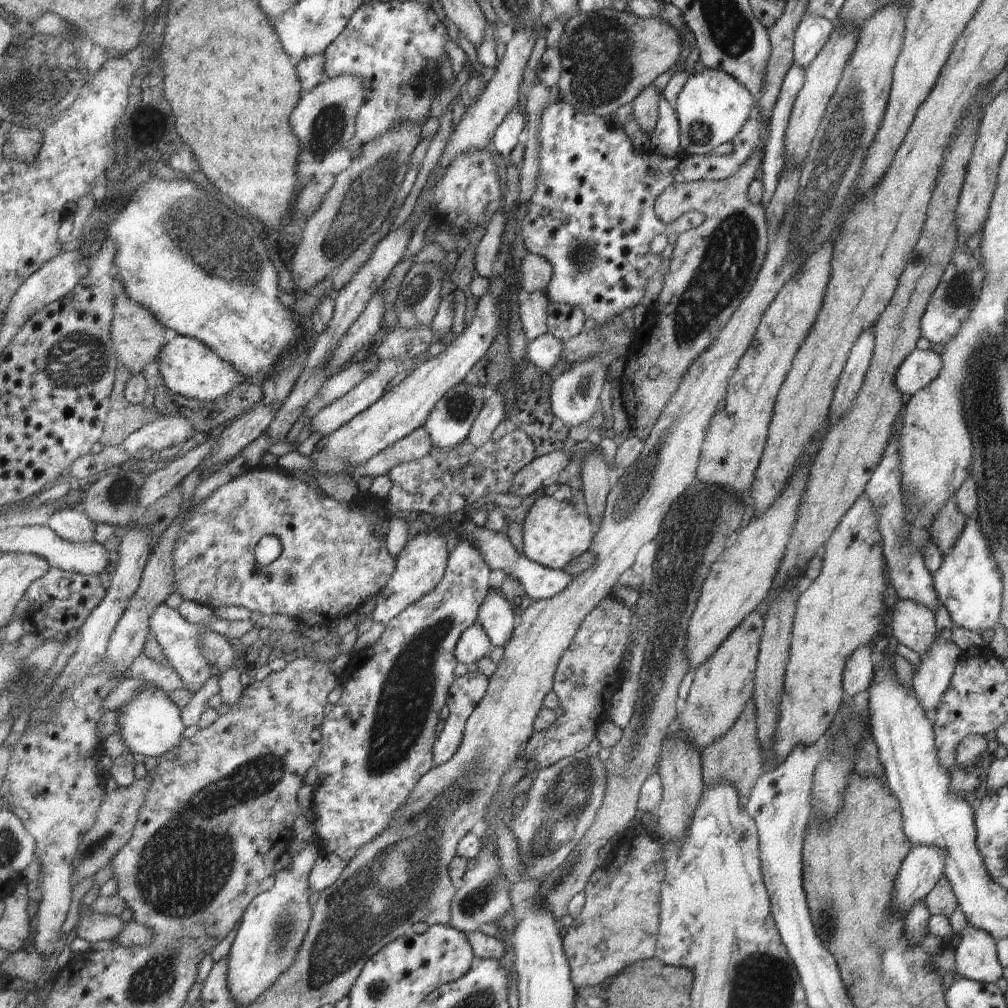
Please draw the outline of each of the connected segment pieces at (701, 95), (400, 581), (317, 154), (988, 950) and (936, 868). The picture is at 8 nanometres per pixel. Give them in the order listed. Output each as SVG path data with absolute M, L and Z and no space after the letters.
M698 66L679 94L675 108L681 126L684 155L708 155L715 146L732 142L749 120L755 104L753 95L734 75Z
M438 530L423 532L415 538L409 538L396 558L398 562L397 571L387 582L387 586L377 594L376 605L371 614L373 622L388 625L399 614L403 614L407 608L411 608L421 598L433 592L443 577L446 576L449 557L447 538Z
M342 74L337 78L327 78L311 90L303 90L301 102L291 116L297 138L303 146L303 162L323 160L331 156L335 149L345 148L358 129L359 110L365 102L365 78Z
M967 923L954 946L954 966L956 972L966 979L997 982L1002 968L997 962L995 939Z
M915 845L903 858L891 888L891 906L905 914L911 906L923 900L943 875L945 854L935 846Z

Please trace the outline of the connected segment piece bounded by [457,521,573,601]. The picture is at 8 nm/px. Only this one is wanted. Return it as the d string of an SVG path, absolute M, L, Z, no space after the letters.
M472 521L461 523L457 526L457 529L461 532L462 538L469 538L471 542L475 543L475 546L479 548L479 552L483 553L487 564L489 564L492 570L503 570L511 578L517 580L523 586L525 593L533 601L549 600L551 596L561 594L565 588L568 589L571 586L571 582L573 582L573 576L567 574L565 570L543 566L531 560L527 555L520 554L505 533L497 534L497 532L487 530L487 528L476 526Z

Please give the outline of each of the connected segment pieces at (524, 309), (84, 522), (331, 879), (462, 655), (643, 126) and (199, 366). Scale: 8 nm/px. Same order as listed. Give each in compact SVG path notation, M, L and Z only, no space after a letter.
M548 292L525 293L520 304L521 322L529 341L548 332Z
M61 508L49 518L48 522L61 538L73 544L93 542L97 524L83 509L78 508Z
M337 854L321 855L310 874L311 890L319 893L327 890L339 880L348 866L349 860L343 860Z
M478 622L463 633L458 642L458 648L455 649L455 654L458 656L458 662L471 664L485 656L488 657L493 647L494 644L489 635Z
M650 84L642 89L641 94L633 101L634 119L639 129L648 136L651 136L656 129L660 117L660 100L662 92L655 84Z
M178 333L171 342L167 342L162 354L159 354L159 374L169 390L205 402L225 399L227 394L247 380L233 364L223 360L210 346L203 344L198 338Z

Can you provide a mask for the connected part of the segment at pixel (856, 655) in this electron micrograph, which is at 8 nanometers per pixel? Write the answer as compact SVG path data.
M868 645L859 646L847 656L841 675L841 686L844 696L852 697L867 690L872 682L875 657Z

